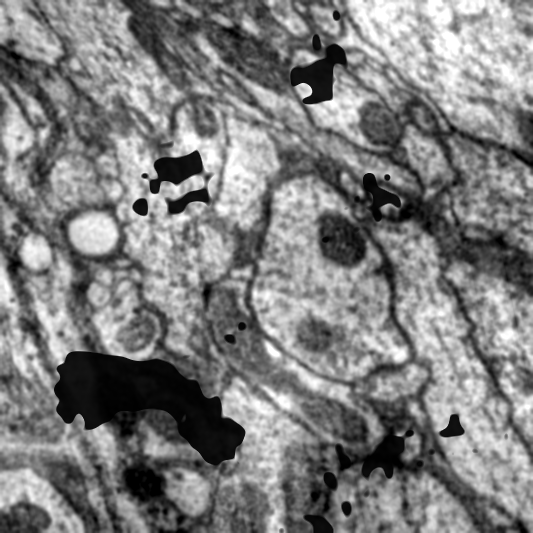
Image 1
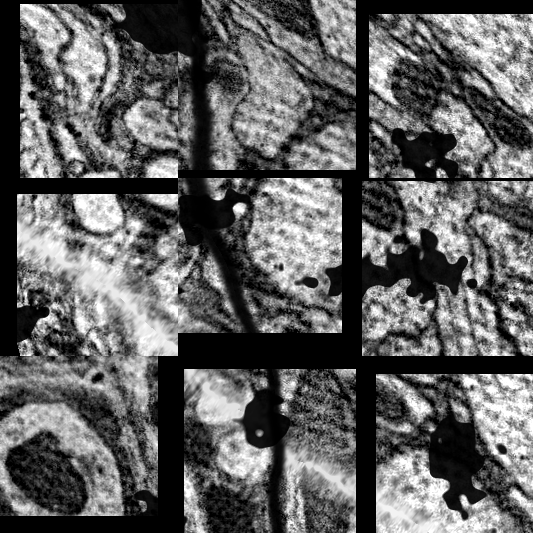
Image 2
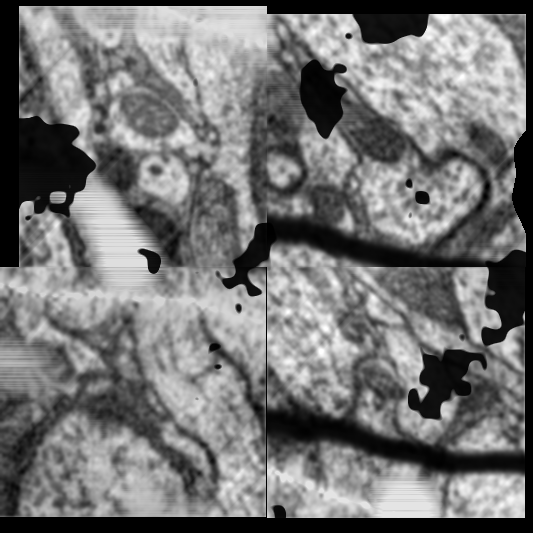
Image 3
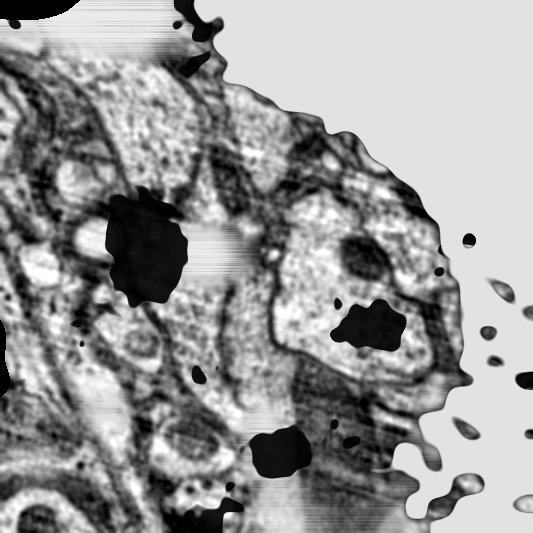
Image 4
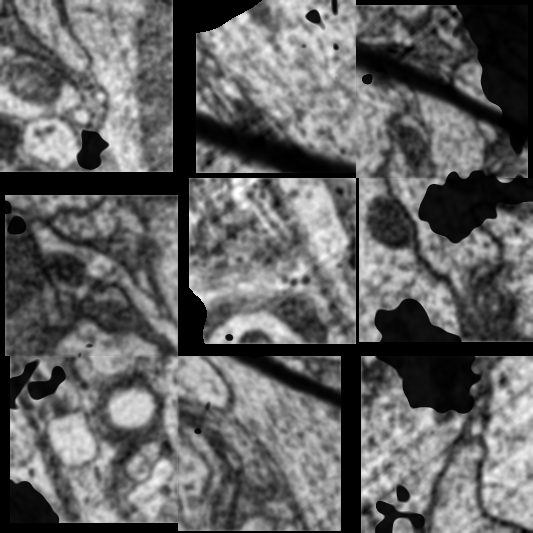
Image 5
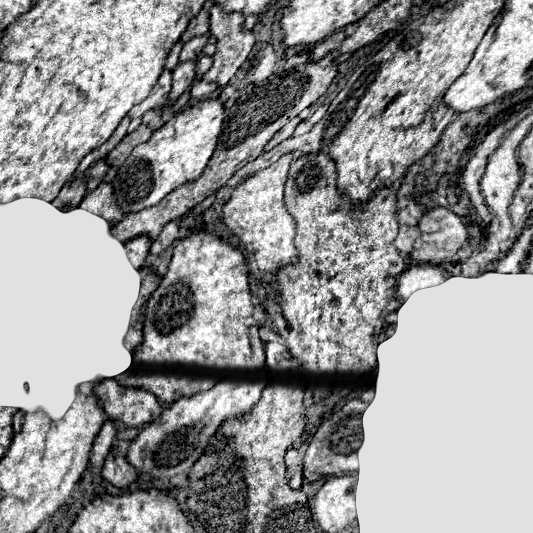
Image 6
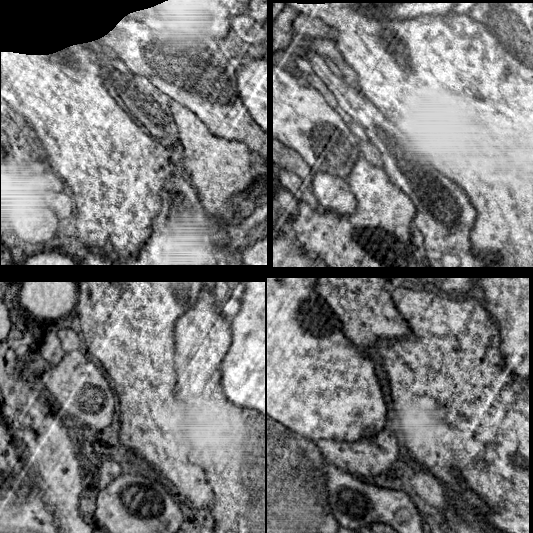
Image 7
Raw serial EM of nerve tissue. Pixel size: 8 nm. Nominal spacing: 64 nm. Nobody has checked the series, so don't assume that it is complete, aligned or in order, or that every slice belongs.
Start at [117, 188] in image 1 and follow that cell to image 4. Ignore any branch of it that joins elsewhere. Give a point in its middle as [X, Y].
[107, 171]

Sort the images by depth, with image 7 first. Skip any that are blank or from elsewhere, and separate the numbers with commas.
7, 4, 5, 3, 2, 6, 1

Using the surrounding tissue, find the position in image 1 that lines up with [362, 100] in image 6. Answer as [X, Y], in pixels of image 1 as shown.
[151, 52]

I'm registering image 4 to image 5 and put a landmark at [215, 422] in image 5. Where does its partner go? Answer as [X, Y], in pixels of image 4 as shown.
[32, 73]

